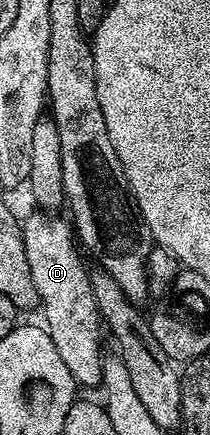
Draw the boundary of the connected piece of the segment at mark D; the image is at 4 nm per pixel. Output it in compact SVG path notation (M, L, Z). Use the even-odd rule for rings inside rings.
M40 209L34 212L34 215L23 219L21 236L23 249L27 249L27 265L31 265L31 278L35 280L39 311L45 314L43 326L51 341L55 341L55 350L67 364L71 377L75 377L78 388L100 388L103 377L103 322L89 280L90 268L85 268L85 263L81 260L82 252L70 220L60 219L60 214L46 213Z

